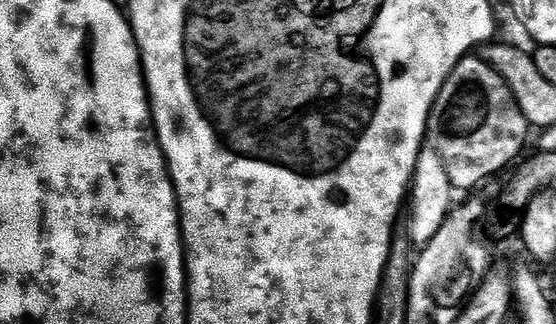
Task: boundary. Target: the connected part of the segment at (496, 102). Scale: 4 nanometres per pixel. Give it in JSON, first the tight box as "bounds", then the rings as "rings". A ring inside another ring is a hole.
{"bounds":[427,54,530,189],"rings":[[[469,54],[445,78],[428,115],[427,143],[438,154],[453,189],[476,188],[500,172],[528,140],[530,125],[507,82],[476,54]]]}

